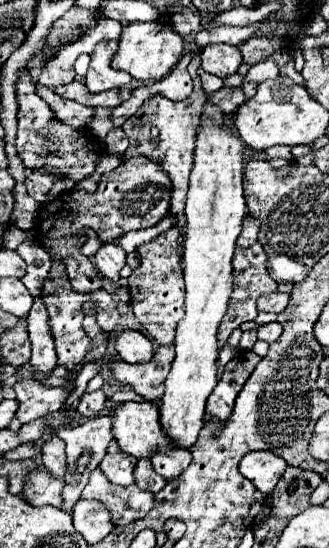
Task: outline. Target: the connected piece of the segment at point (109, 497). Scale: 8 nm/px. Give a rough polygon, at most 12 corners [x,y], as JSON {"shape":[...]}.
{"shape":[[93,470],[81,498],[103,502],[113,524],[145,518],[155,502],[135,484]]}

